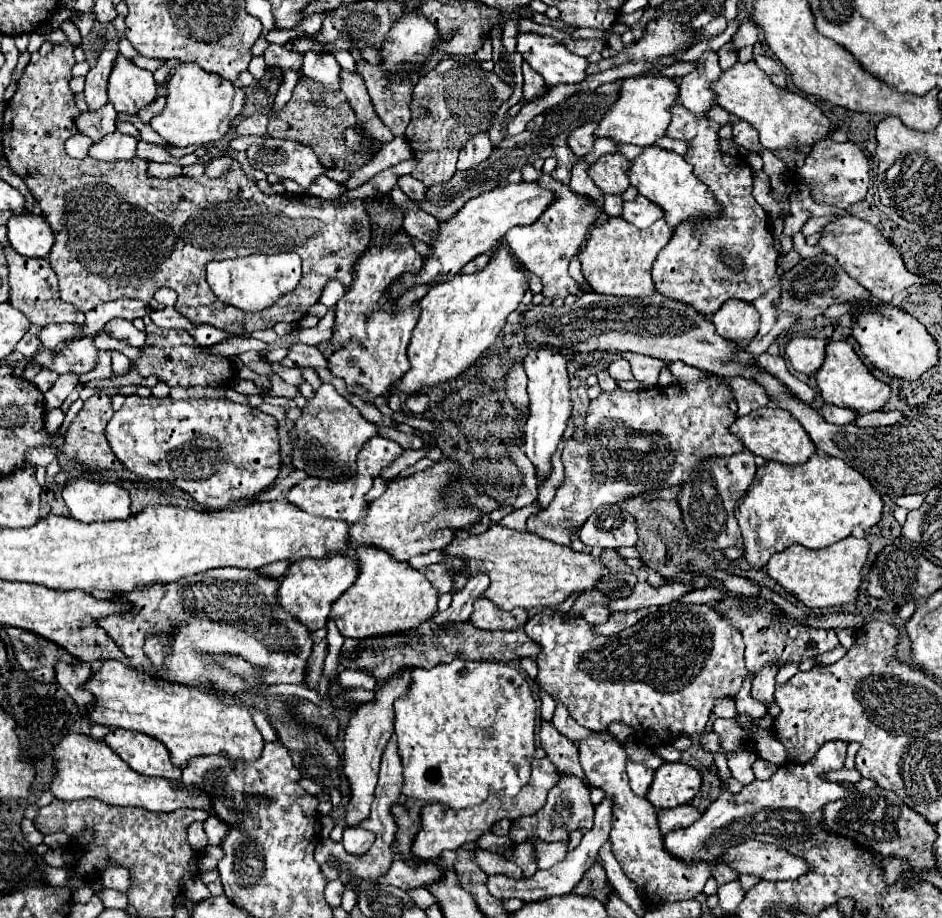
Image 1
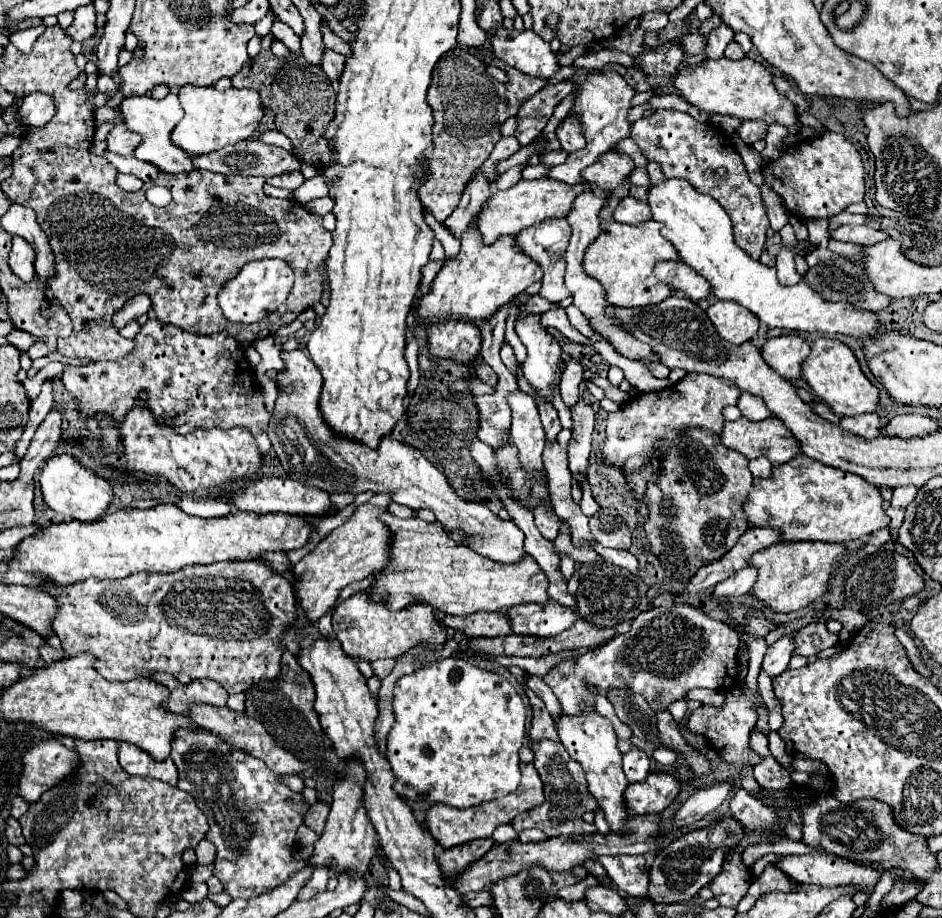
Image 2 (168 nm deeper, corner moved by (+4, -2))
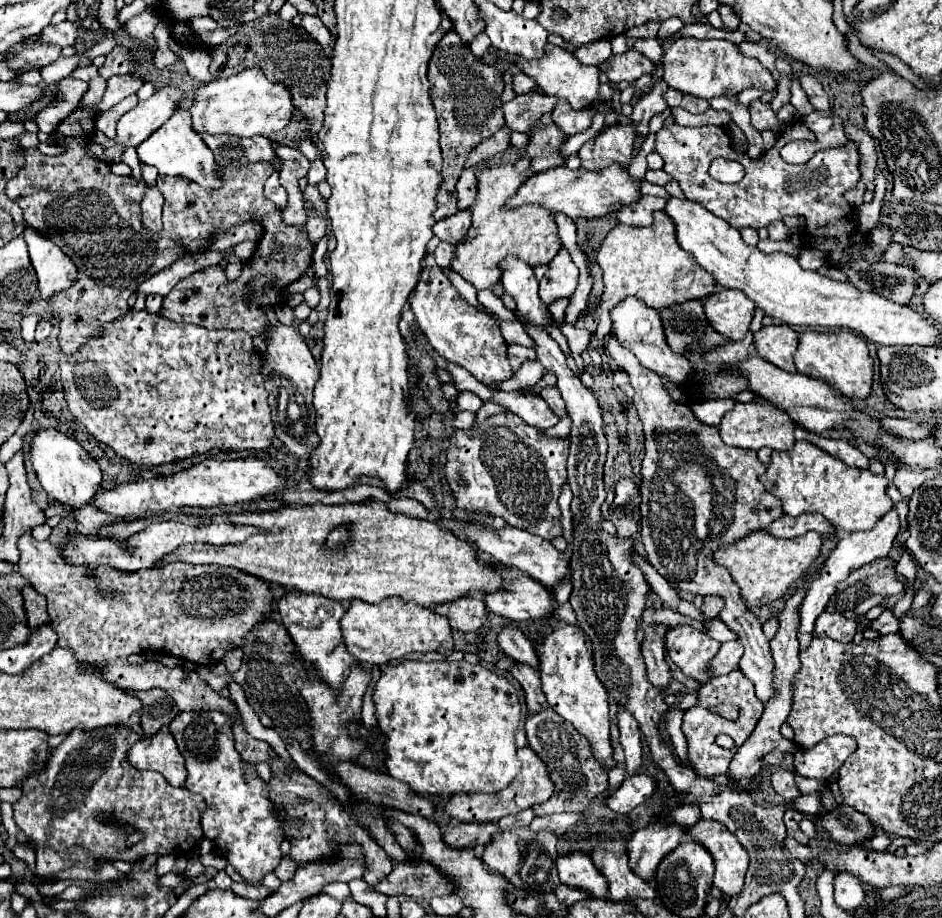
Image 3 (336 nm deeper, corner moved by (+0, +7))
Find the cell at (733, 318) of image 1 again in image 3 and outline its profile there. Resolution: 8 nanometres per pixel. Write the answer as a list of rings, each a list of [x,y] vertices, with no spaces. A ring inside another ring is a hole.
[[[723,289],[709,295],[705,301],[705,315],[709,323],[731,341],[741,341],[747,335],[753,311],[755,303],[739,289]]]

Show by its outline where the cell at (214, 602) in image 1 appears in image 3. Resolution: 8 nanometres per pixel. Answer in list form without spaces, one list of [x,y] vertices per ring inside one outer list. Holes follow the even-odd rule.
[[[31,533],[23,535],[19,539],[19,573],[33,585],[33,589],[37,593],[41,593],[47,599],[47,609],[49,609],[49,617],[51,617],[51,627],[53,631],[59,635],[57,645],[59,647],[71,647],[75,651],[77,661],[85,661],[85,663],[111,663],[117,657],[127,659],[133,653],[145,653],[147,649],[157,649],[163,651],[165,655],[177,657],[177,659],[185,659],[191,661],[195,665],[213,665],[217,661],[221,661],[225,657],[227,651],[231,651],[233,647],[241,647],[247,639],[247,635],[265,619],[271,617],[271,605],[273,605],[273,591],[267,585],[267,581],[263,581],[261,577],[255,577],[251,573],[245,573],[241,569],[233,569],[233,567],[221,567],[221,565],[191,565],[191,563],[183,563],[183,561],[175,561],[175,563],[167,563],[161,567],[149,567],[149,569],[139,569],[133,573],[125,573],[125,571],[115,571],[111,567],[97,567],[95,571],[87,571],[85,567],[73,567],[67,565],[63,561],[63,557],[59,555],[59,549],[53,547],[53,543],[49,541],[37,541],[31,537]]]

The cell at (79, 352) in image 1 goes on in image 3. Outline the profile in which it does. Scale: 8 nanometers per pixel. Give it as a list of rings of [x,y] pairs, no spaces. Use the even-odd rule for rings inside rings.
[[[129,311],[125,317],[119,321],[107,325],[103,339],[89,341],[79,349],[79,353],[73,353],[69,357],[61,359],[61,383],[65,389],[65,399],[67,405],[77,421],[81,421],[87,431],[101,443],[109,445],[117,455],[133,461],[133,463],[143,463],[143,465],[161,465],[161,463],[171,463],[179,459],[187,459],[191,455],[201,455],[211,451],[213,447],[223,449],[223,451],[243,451],[243,449],[265,449],[273,443],[273,423],[271,423],[271,407],[267,403],[267,389],[265,389],[265,377],[261,373],[261,359],[259,353],[253,347],[251,337],[241,331],[241,329],[203,329],[199,325],[191,323],[175,323],[171,319],[165,319],[163,315],[153,315],[143,311]]]

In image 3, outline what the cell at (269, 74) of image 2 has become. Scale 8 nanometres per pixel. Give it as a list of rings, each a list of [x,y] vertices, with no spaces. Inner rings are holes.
[[[267,15],[243,25],[233,37],[211,49],[209,71],[213,77],[225,79],[241,73],[245,67],[261,67],[271,81],[283,83],[291,93],[293,107],[309,125],[309,137],[313,139],[319,133],[323,125],[327,83],[331,77],[331,59],[313,37],[303,33],[303,27],[293,27],[291,23],[281,21],[279,15]]]

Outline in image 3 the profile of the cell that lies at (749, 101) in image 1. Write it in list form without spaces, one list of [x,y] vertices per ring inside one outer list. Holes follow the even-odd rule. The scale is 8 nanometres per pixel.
[[[693,37],[677,39],[665,49],[663,67],[665,67],[663,79],[667,79],[669,87],[703,99],[713,99],[721,95],[735,97],[749,87],[757,87],[761,91],[777,89],[777,81],[773,79],[771,71],[767,71],[759,61],[741,55],[731,41],[693,39]]]

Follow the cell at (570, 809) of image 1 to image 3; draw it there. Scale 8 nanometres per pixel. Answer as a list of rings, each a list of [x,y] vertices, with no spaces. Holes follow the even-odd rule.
[[[545,709],[543,713],[529,715],[525,723],[529,747],[539,755],[539,759],[547,765],[547,771],[555,783],[553,795],[541,803],[533,805],[537,817],[565,813],[565,811],[585,811],[593,799],[607,791],[607,773],[603,765],[599,765],[587,745],[587,739],[575,731],[569,721],[563,721],[553,709]]]

